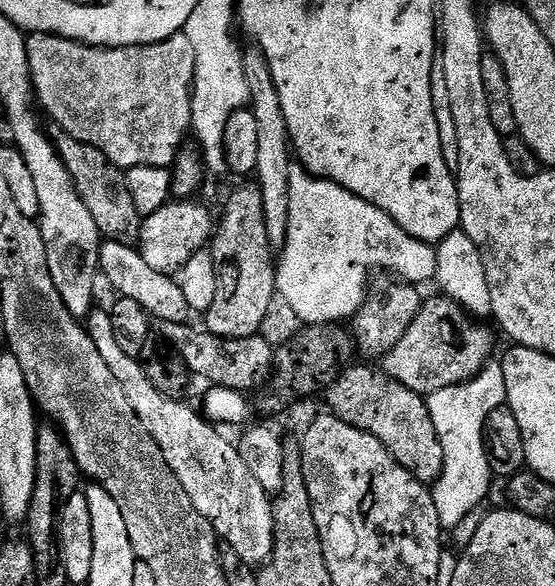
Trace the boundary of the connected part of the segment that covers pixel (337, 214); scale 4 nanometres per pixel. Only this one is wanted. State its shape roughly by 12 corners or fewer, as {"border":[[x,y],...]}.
{"border":[[300,163],[277,295],[352,320],[369,270],[422,285],[437,249]]}

